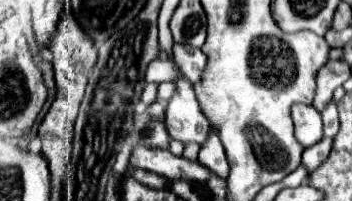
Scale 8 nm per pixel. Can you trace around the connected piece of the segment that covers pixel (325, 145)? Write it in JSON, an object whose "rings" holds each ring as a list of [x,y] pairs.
{"rings":[[[323,137],[317,145],[311,145],[311,147],[307,147],[307,149],[303,151],[303,165],[307,167],[309,173],[311,173],[313,169],[317,169],[317,167],[329,157],[331,145],[333,145],[333,139]]]}

